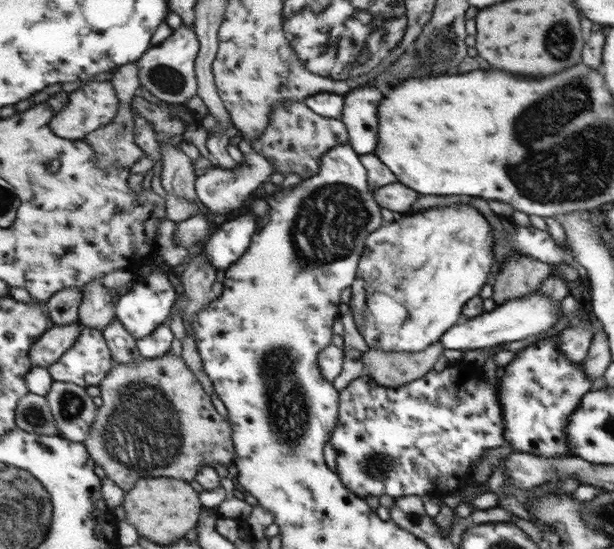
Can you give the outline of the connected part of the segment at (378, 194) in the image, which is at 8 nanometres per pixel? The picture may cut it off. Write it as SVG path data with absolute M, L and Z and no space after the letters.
M400 181L387 184L374 192L374 197L382 208L387 208L392 213L400 216L409 214L412 204L418 200L420 193Z

